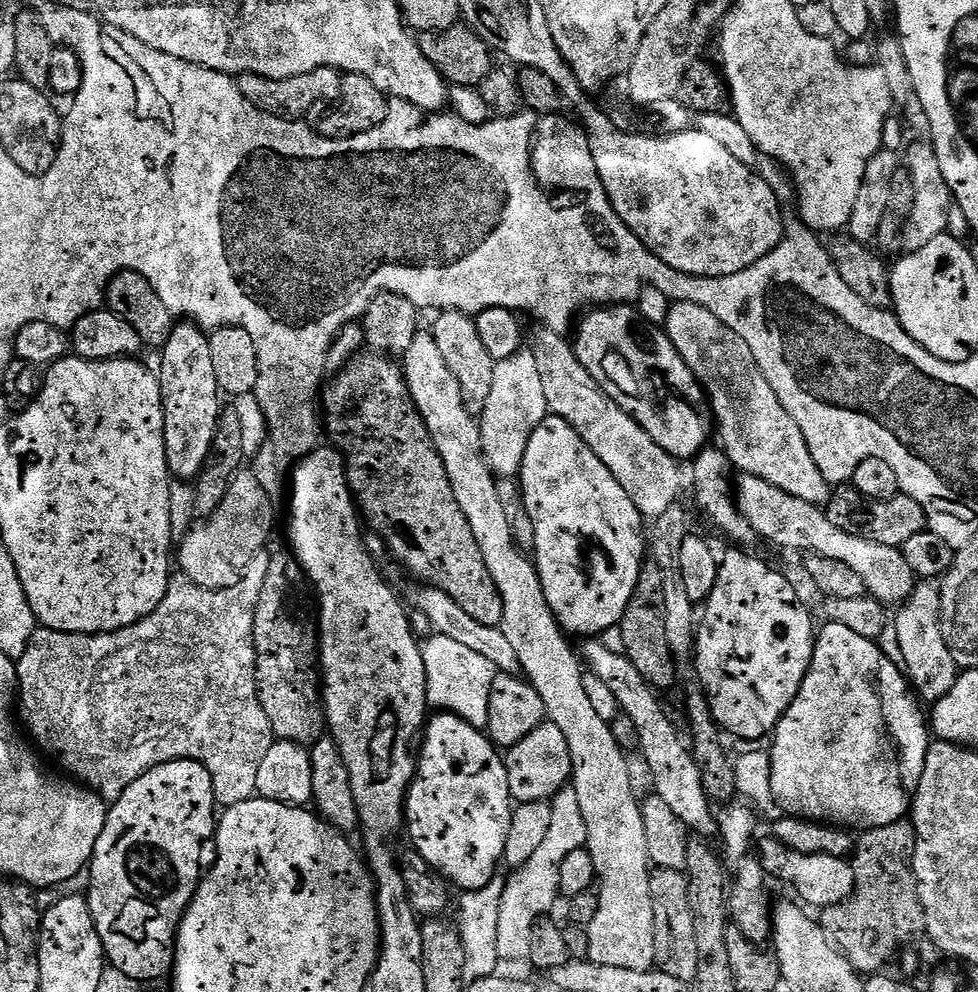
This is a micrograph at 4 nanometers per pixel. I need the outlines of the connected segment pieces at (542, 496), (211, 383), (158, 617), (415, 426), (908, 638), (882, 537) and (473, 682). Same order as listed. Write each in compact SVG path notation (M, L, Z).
M551 414L545 416L543 422L534 430L534 434L530 434L530 442L526 446L526 454L522 458L518 483L520 483L520 492L524 495L523 511L527 512L530 522L534 522L536 573L540 576L542 590L546 594L546 602L550 606L554 618L560 623L565 633L572 638L577 638L576 636L596 638L606 630L617 627L626 610L626 602L630 602L630 594L634 594L640 566L646 556L646 520L636 509L634 502L630 502L630 494L626 494L626 490L622 490L618 478L614 478L614 474L610 474L610 470L606 470L606 466L602 466L602 458L598 458L598 454L594 454L594 450L590 450L590 446L581 438L578 430L574 430L574 426L570 426L570 422Z
M180 322L173 327L170 338L164 343L158 367L160 393L164 403L164 437L166 438L166 462L168 471L177 481L195 481L202 466L206 462L206 454L210 454L210 446L214 442L214 430L222 411L222 393L218 386L218 378L214 378L214 366L210 355L209 333L198 324Z
M268 550L254 554L243 578L229 588L203 588L186 575L173 575L168 581L166 598L162 598L158 607L150 614L146 614L146 618L142 618L137 624L131 624L117 632L98 632L95 636L87 636L37 627L28 640L26 650L15 661L18 716L22 724L24 719L29 732L27 735L34 744L36 739L35 747L41 753L44 751L46 755L53 756L69 772L65 772L69 777L75 778L91 792L98 793L106 802L119 798L126 790L126 786L133 784L139 776L146 774L151 768L157 768L171 760L193 760L206 766L214 782L217 805L227 806L253 799L256 796L258 765L261 764L262 758L266 758L266 750L270 750L274 742L270 718L266 718L266 710L262 710L262 702L256 693L256 651L252 637L254 626L252 612L258 604L258 594L262 594L262 582L266 582L266 570L270 568L271 557L272 552Z
M364 350L364 353L362 353L361 356L354 357L353 360L350 361L349 364L346 365L345 368L342 369L332 381L330 380L331 379L329 379L322 388L322 428L323 431L324 428L326 431L328 431L328 436L330 439L332 439L329 441L331 441L334 447L344 455L344 469L348 471L348 486L352 489L352 495L358 505L359 511L362 513L363 519L366 521L367 527L368 524L370 527L372 527L371 531L375 533L375 535L379 536L381 540L383 540L384 547L390 553L390 556L392 552L393 558L396 559L397 562L400 563L401 566L404 567L414 579L416 579L416 582L430 588L440 588L443 592L448 592L450 594L450 598L454 598L458 602L458 606L462 606L462 610L466 610L466 614L470 614L470 618L474 618L474 622L482 622L482 626L494 626L495 628L498 628L502 622L502 594L498 594L498 586L494 586L494 578L490 578L490 570L486 570L486 562L482 562L482 550L478 550L478 542L474 542L474 530L470 530L470 522L466 522L466 514L462 512L458 504L458 498L454 496L452 483L446 474L446 466L442 462L442 458L440 457L434 442L430 438L430 430L426 426L426 422L423 420L423 418L421 418L420 411L418 411L415 402L412 400L412 395L408 389L408 383L404 380L403 367L401 367L401 365L397 363L395 359L389 358L387 355L377 354L371 350Z
M920 582L913 588L894 616L898 643L905 659L906 673L915 695L924 702L935 702L952 689L958 675L958 660L946 646L940 629L940 589L935 583Z
M840 486L831 493L826 511L834 526L847 528L850 534L891 548L900 548L907 539L914 538L914 534L925 531L926 528L924 507L914 502L914 498L903 494L889 500L868 500L857 488Z
M413 611L410 616L412 634L417 638L429 636L423 641L420 653L426 666L426 694L428 703L440 712L453 712L458 718L470 722L470 726L484 730L488 726L488 711L490 710L490 686L494 682L497 671L494 665L486 662L482 654L469 650L454 638L433 634L426 614Z

